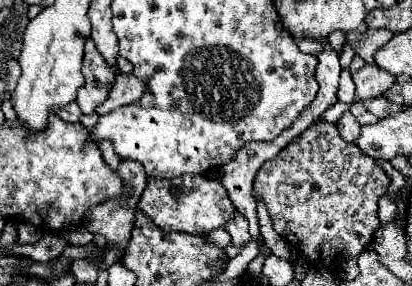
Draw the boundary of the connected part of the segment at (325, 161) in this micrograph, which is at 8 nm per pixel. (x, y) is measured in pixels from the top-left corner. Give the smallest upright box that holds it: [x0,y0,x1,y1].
[254,122,390,270]

